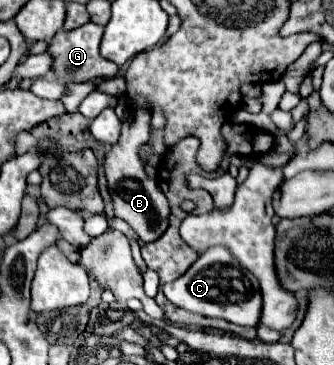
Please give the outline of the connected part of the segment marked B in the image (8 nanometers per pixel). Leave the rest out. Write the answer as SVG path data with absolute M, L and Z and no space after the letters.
M132 110L128 120L122 126L120 140L110 148L110 152L104 158L104 174L108 178L108 190L112 196L114 214L122 220L126 220L138 234L142 242L154 242L162 236L162 232L168 228L168 200L162 196L162 190L158 188L156 180L146 178L144 164L138 160L138 148L150 138L150 114Z

